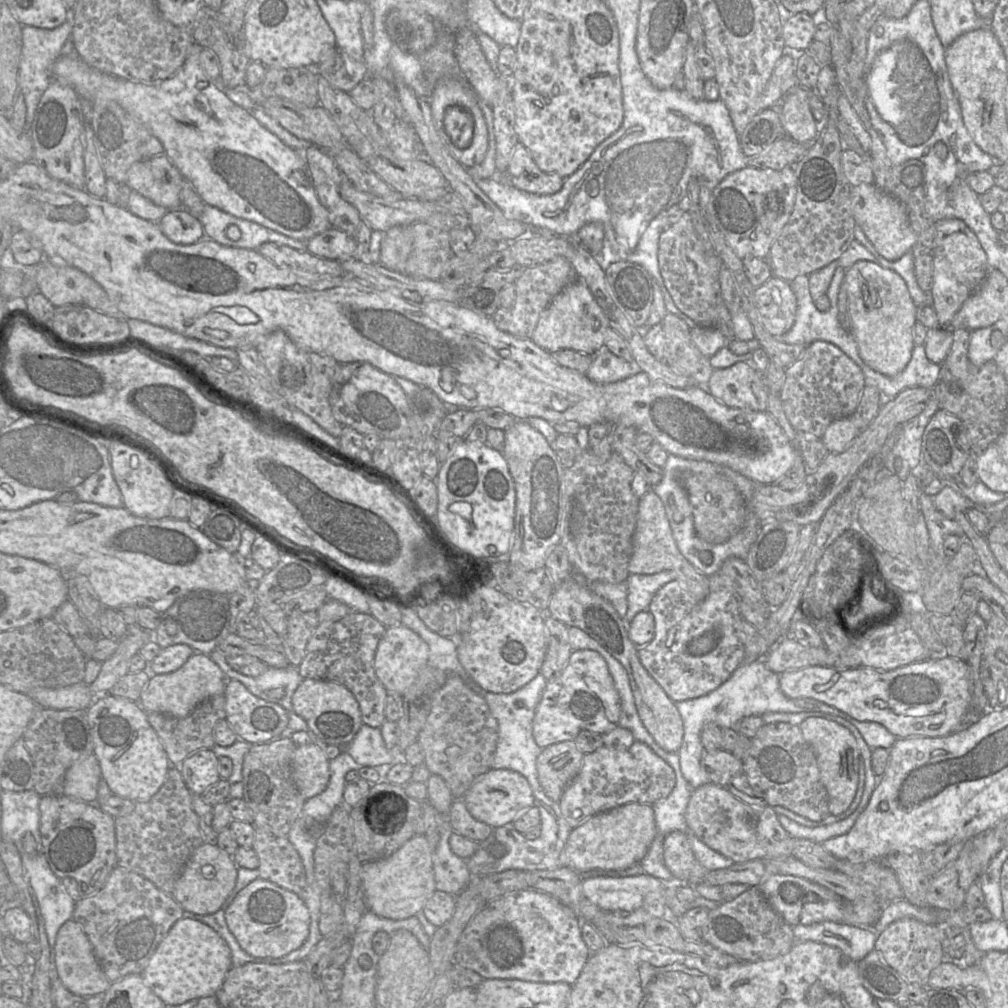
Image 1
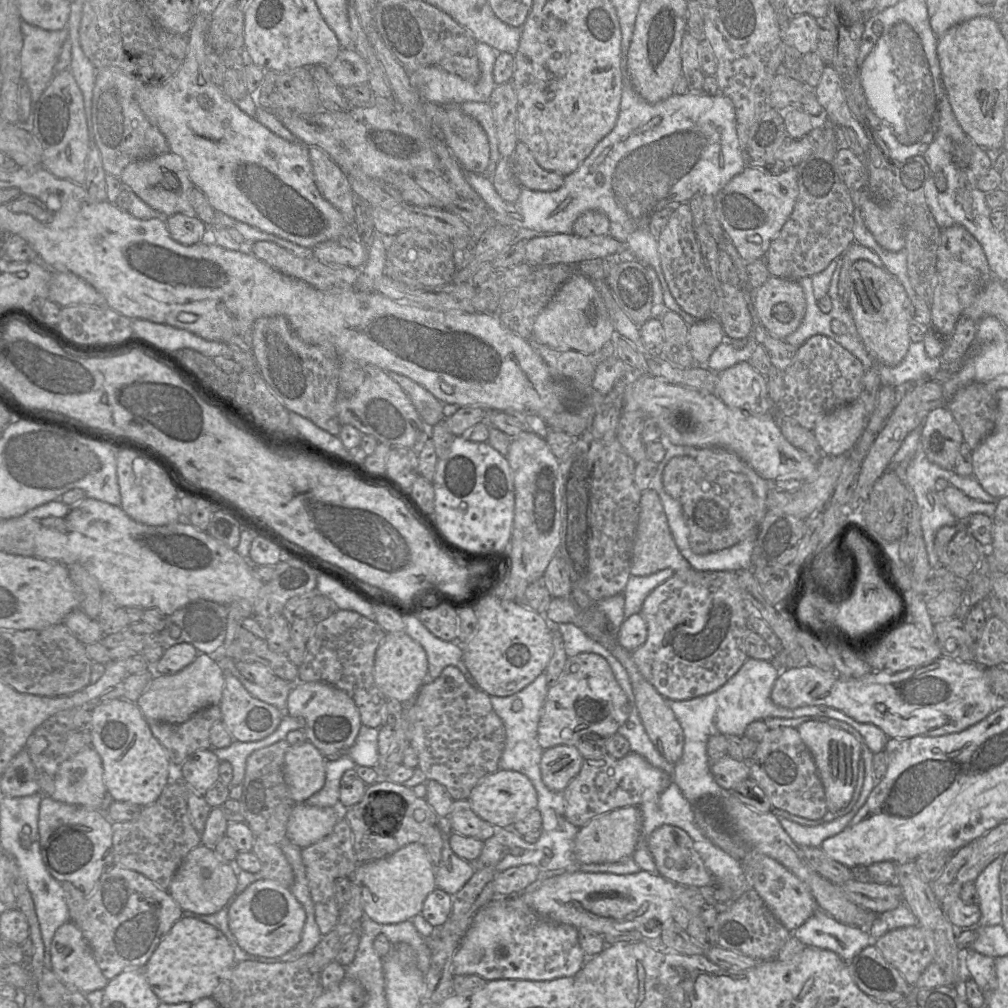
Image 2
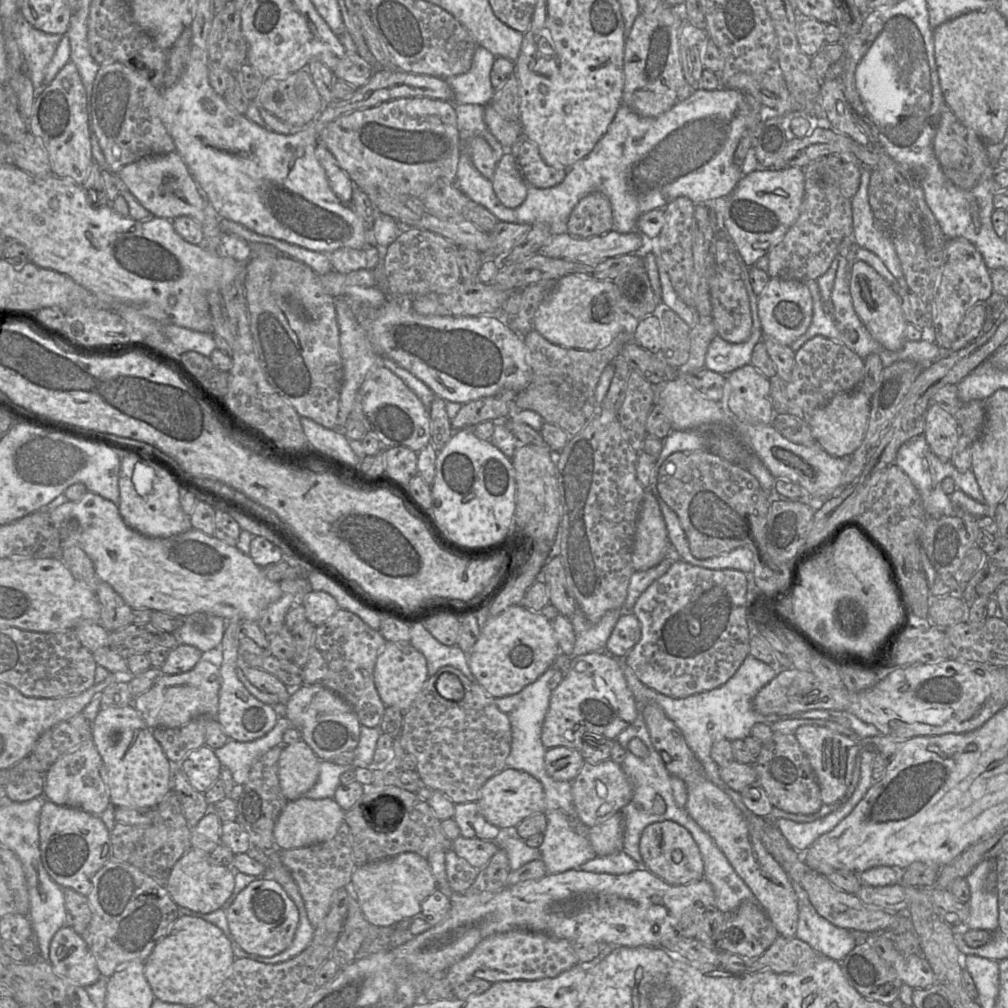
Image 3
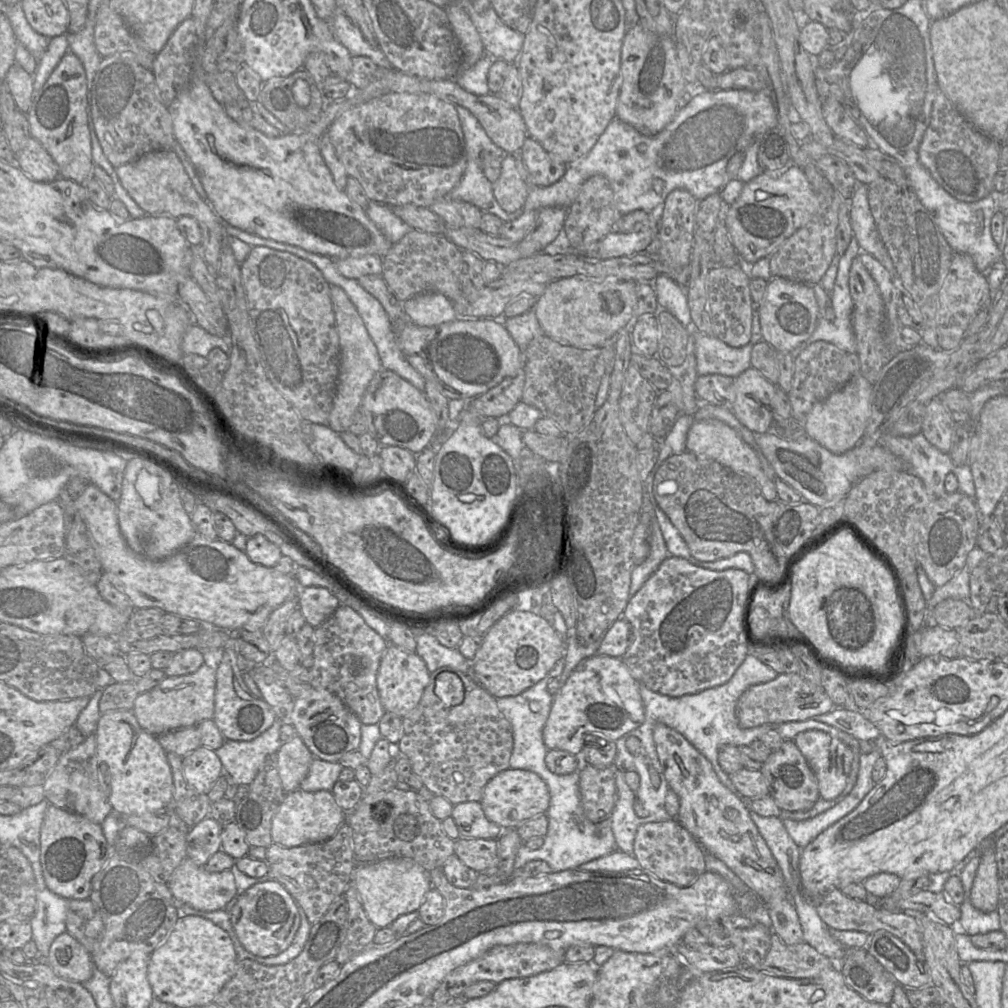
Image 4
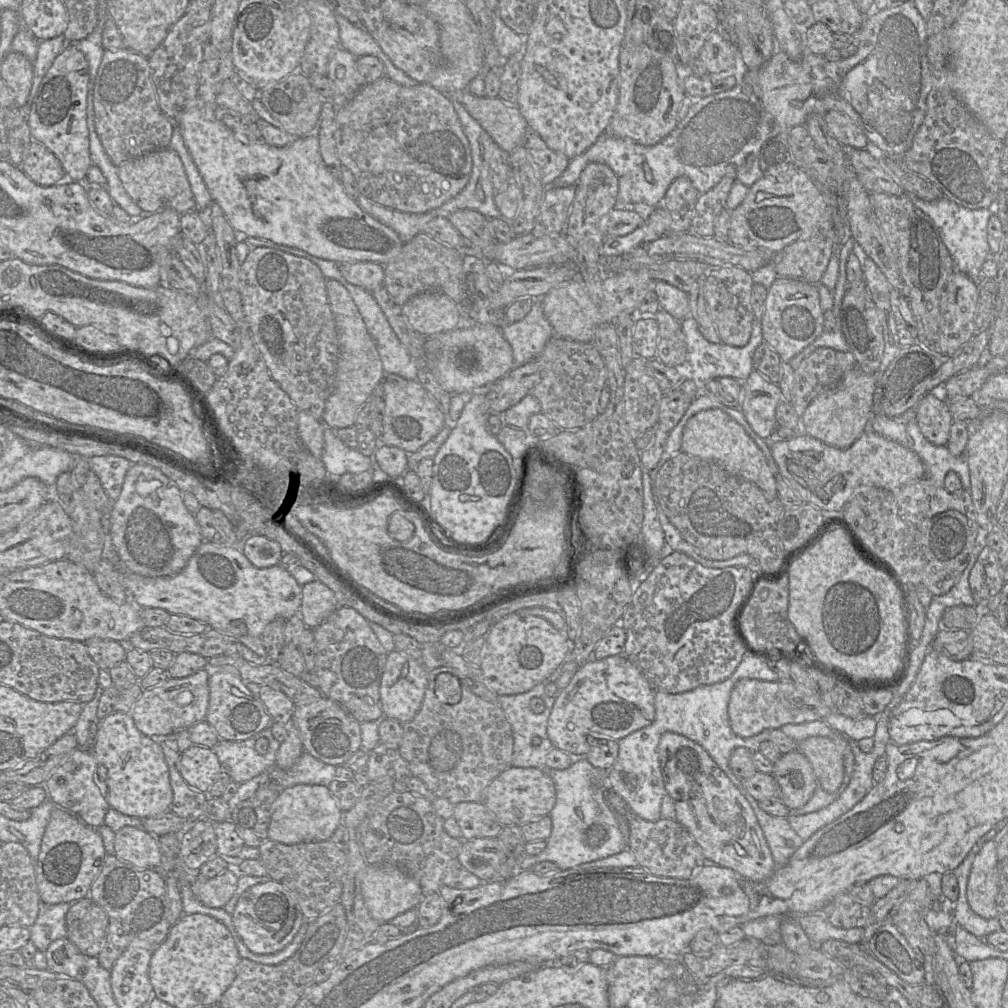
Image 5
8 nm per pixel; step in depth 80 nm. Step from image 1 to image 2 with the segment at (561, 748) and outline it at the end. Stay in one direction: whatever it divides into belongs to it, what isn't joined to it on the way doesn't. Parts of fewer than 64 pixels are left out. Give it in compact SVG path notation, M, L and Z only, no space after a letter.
M558 745L544 750L540 761L543 783L553 792L564 792L579 773L583 761L576 746Z

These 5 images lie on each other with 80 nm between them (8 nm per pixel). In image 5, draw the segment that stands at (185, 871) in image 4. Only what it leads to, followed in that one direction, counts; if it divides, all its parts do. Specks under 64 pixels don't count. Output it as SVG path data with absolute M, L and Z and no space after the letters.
M229 870L211 879L195 878L191 888L195 897L209 908L224 907L234 895L238 878Z

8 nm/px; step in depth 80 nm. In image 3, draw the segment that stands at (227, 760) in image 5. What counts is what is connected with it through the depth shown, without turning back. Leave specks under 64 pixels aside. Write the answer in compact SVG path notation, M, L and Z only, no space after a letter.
M280 716L274 728L264 736L249 742L228 740L223 747L213 751L222 767L231 771L235 784L244 785L253 764L265 752L281 745L283 734L290 727L292 725L289 719L286 716Z

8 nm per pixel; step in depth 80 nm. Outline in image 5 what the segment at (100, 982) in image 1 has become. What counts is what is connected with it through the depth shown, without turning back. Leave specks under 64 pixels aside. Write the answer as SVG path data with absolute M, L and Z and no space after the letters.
M67 937L53 941L45 954L50 971L61 976L81 979L88 956L79 951Z

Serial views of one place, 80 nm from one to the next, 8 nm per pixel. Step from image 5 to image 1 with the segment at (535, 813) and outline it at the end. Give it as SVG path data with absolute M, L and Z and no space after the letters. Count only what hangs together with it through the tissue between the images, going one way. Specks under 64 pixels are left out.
M490 769L478 777L463 796L468 811L478 821L492 828L512 823L523 811L534 805L534 796L527 779L510 769Z

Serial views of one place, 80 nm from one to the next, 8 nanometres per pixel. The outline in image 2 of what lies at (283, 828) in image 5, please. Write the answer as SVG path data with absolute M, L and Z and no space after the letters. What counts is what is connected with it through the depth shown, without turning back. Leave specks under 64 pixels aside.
M298 803L289 816L286 837L300 848L310 846L331 833L341 812L340 808Z

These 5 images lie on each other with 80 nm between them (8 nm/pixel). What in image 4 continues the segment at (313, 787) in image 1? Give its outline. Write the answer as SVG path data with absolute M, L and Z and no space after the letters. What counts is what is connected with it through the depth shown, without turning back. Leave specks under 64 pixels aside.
M298 735L280 746L277 751L277 769L282 788L286 793L299 789L300 783L309 772L313 758Z

